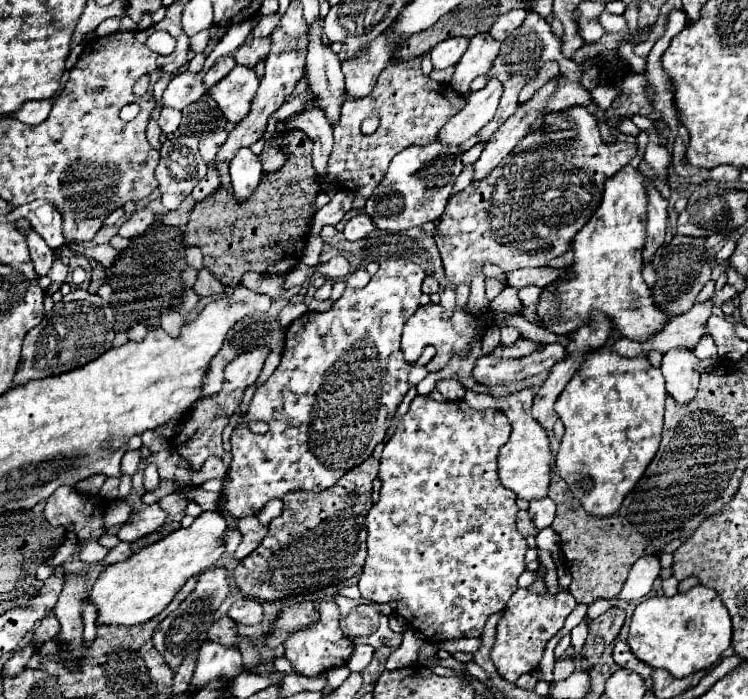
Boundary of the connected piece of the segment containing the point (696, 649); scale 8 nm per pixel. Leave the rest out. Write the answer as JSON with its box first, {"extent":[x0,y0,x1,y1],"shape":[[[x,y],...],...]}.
{"extent":[628,585,732,677],"shape":[[[696,585],[674,597],[650,597],[642,601],[632,615],[628,645],[632,653],[654,669],[666,669],[674,677],[688,677],[700,669],[712,667],[732,641],[732,621],[718,593]]]}

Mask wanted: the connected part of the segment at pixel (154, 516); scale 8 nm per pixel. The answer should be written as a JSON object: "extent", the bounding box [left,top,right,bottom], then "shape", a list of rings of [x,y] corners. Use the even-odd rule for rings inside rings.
{"extent":[118,503,168,543],"shape":[[[156,503],[154,505],[146,505],[140,511],[136,511],[136,517],[134,517],[132,523],[122,525],[122,529],[118,531],[118,539],[126,541],[126,543],[134,543],[136,539],[156,531],[164,523],[166,517],[168,517],[168,513],[162,511]]]}

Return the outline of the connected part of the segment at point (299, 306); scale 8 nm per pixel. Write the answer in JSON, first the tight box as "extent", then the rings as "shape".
{"extent":[278,301,308,327],"shape":[[[288,301],[288,305],[280,311],[280,315],[278,315],[278,323],[282,325],[282,327],[288,327],[294,319],[298,319],[304,311],[308,311],[306,309],[306,305],[304,303],[292,303],[292,301]]]}

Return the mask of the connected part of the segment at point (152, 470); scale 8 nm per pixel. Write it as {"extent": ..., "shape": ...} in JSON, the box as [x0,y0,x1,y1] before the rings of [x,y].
{"extent":[144,467,160,491],"shape":[[[146,467],[144,471],[144,489],[146,491],[152,491],[155,489],[160,482],[160,477],[156,467]]]}

